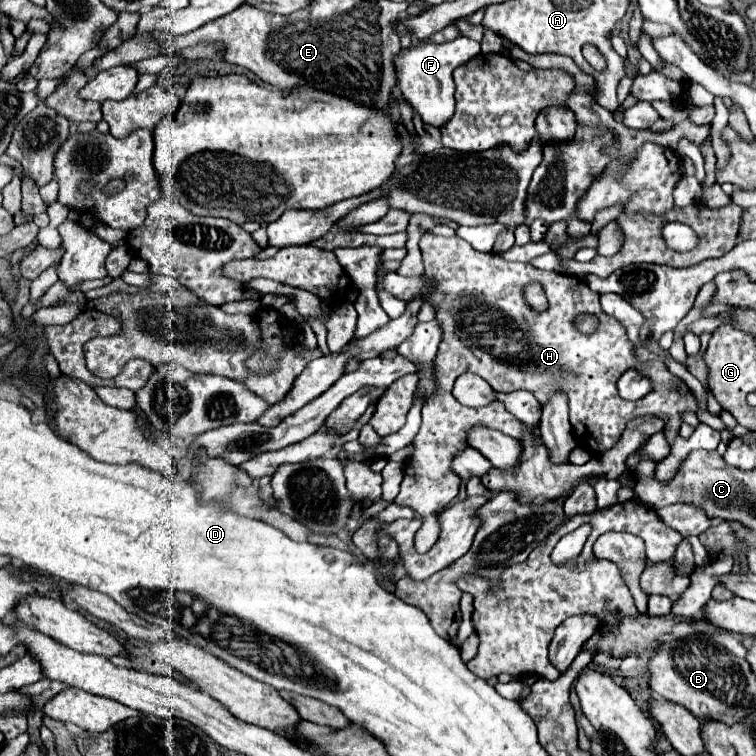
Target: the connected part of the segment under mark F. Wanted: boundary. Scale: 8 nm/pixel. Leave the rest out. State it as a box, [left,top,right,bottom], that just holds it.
[393,36,481,126]

